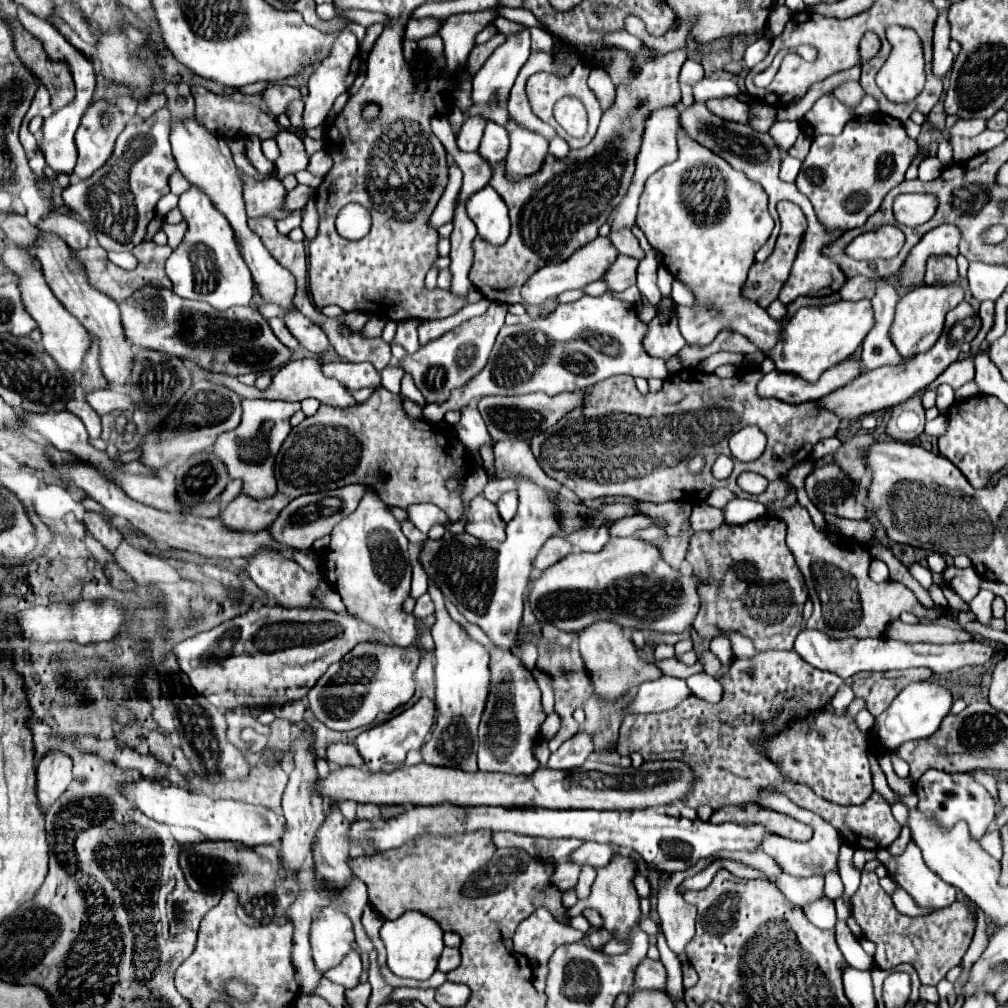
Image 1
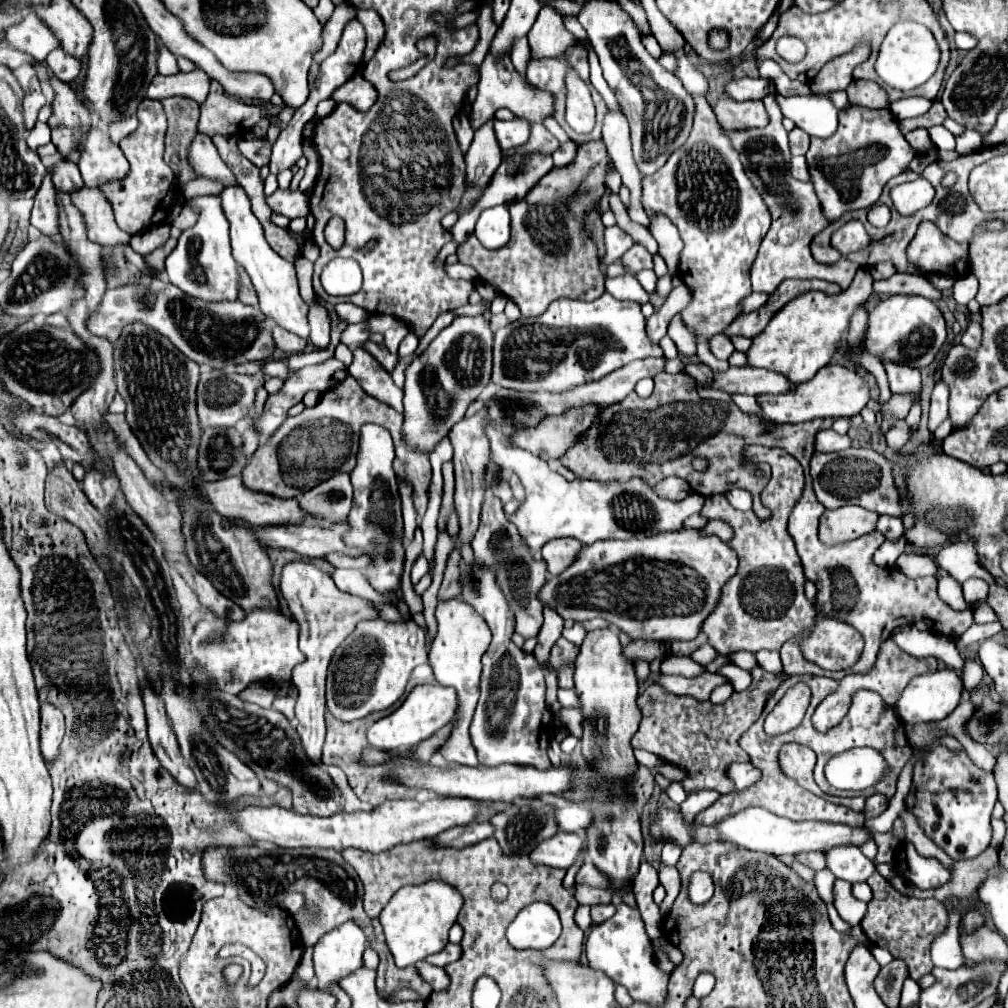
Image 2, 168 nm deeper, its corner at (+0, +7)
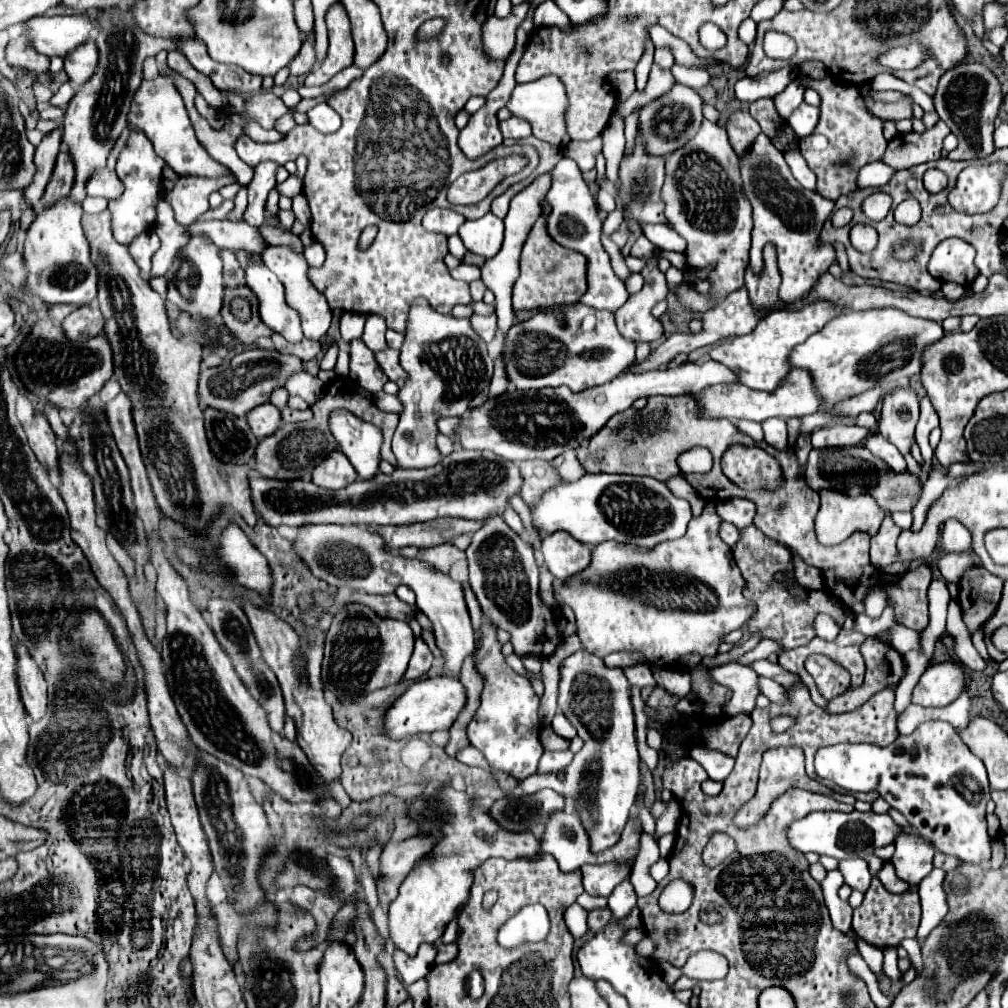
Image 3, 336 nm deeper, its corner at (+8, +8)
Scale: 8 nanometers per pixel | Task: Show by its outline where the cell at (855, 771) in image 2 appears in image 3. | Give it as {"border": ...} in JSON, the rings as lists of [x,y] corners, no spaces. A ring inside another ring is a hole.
{"border":[[[927,721],[917,725],[911,735],[899,735],[893,745],[881,749],[873,745],[831,745],[823,747],[815,755],[815,769],[821,777],[833,781],[847,791],[877,791],[891,807],[899,809],[909,825],[925,839],[929,839],[937,851],[953,855],[965,863],[983,865],[991,859],[991,837],[987,833],[985,805],[991,799],[987,771],[983,761],[975,757],[961,741],[953,725],[945,721]]]}

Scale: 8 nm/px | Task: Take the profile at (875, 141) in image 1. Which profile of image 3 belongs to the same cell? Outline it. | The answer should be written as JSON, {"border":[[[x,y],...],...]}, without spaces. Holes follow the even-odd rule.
{"border":[[[831,75],[825,79],[805,77],[805,83],[821,95],[821,117],[813,133],[799,141],[799,151],[803,153],[809,169],[817,175],[817,193],[835,201],[839,195],[847,195],[857,189],[855,179],[863,165],[883,157],[887,147],[887,139],[883,137],[883,121],[879,121],[873,113],[867,113],[863,97],[855,85],[835,81]]]}

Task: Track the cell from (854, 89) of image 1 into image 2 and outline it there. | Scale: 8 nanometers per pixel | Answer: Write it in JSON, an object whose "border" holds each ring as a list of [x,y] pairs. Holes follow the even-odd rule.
{"border":[[[853,80],[847,88],[847,96],[851,104],[865,106],[865,108],[889,108],[887,106],[887,92],[871,80]]]}

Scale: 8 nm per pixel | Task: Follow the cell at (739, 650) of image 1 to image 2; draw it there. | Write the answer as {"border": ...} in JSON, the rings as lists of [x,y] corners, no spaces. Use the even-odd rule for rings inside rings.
{"border":[[[759,650],[755,652],[755,658],[757,658],[757,664],[769,672],[775,672],[775,674],[781,674],[783,672],[783,666],[781,666],[781,658],[779,658],[779,652],[769,652],[769,650]]]}

